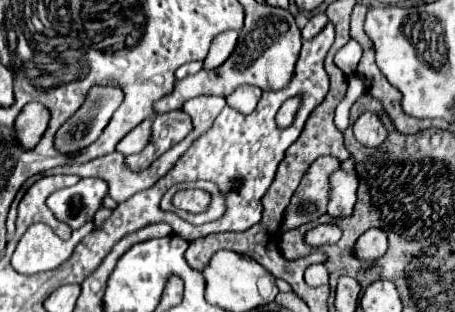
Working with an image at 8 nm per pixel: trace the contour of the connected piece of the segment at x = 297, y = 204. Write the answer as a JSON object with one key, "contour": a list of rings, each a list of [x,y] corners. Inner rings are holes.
{"contour":[[[331,155],[319,157],[309,167],[309,171],[305,173],[305,179],[301,179],[301,185],[297,187],[297,191],[291,197],[291,203],[285,211],[283,231],[311,223],[327,213],[329,191],[331,191],[329,177],[339,167],[341,167],[341,161]]]}

